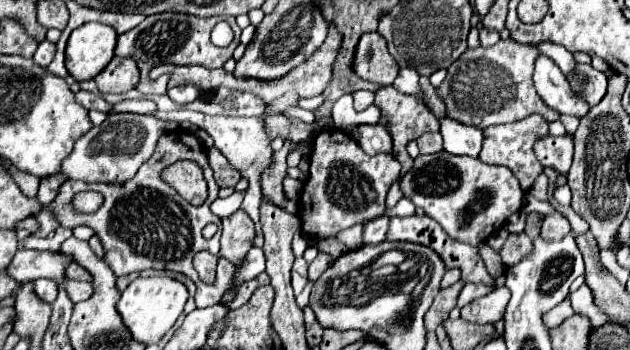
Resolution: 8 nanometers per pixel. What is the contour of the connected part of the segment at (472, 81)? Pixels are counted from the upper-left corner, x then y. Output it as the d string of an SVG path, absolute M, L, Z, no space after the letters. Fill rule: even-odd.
M511 38L499 40L491 48L467 50L455 64L447 68L445 82L437 88L439 96L447 106L447 114L455 120L485 128L493 124L507 124L521 120L533 112L541 114L547 122L557 120L559 112L547 108L533 88L533 62L537 58L537 48L529 44L519 44Z

